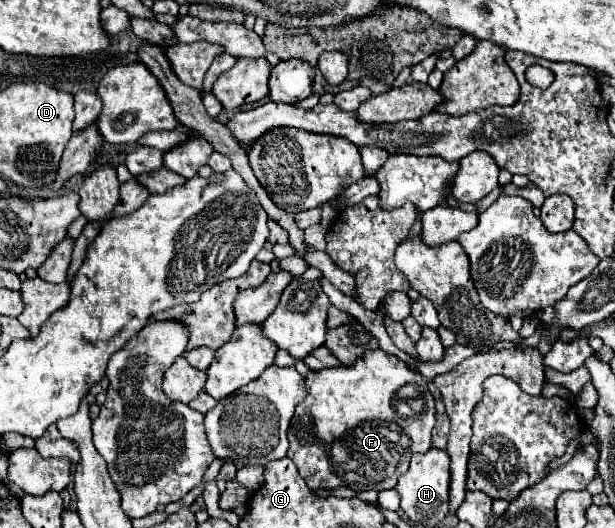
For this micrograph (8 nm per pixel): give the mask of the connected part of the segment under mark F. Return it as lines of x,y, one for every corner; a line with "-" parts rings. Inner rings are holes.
375,349
375,351
367,351
365,355
361,355
355,365
347,367
347,365
337,365
337,367
327,367
323,371
309,371
309,375
305,377
305,389
307,389
307,397
303,399
303,403
297,405
295,409
295,415
291,419
291,427
289,427
289,451
287,451
287,457
293,459
293,463
297,465
301,477
305,479
305,483
311,487
311,489
337,489
337,487
351,487
351,489
357,489
357,491
369,491
369,489
375,489
375,491
385,491
385,489
393,489
399,475
407,471
409,467
409,461
413,457
413,453
423,453
427,449
431,449
431,429
435,425
435,399
433,395
429,393
427,389
427,381
421,373
417,371
411,371
399,357
395,355
389,355
381,349

